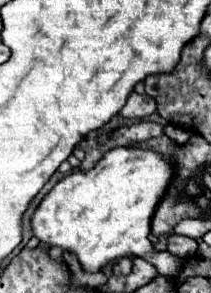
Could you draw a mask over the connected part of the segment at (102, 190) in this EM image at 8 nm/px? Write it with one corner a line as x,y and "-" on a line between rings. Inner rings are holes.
126,147
110,149
88,173
82,171
70,173
68,177
64,177
60,183
54,185
54,189
40,201
40,205
34,209
30,217
32,237
36,237
42,247
60,247
62,251
74,253
86,273
98,273
104,265
108,265
114,259
142,257
150,261
160,275
176,277
182,271
184,259
168,251
156,251
152,241
148,241
150,219
154,215
158,201
162,199
162,193
166,191
166,185
170,183
172,173
174,173
174,161
170,157
162,157
152,151
126,149

